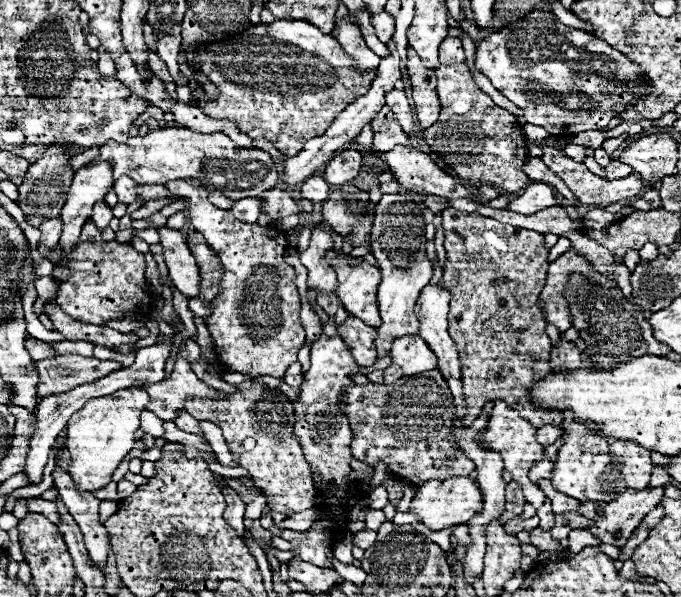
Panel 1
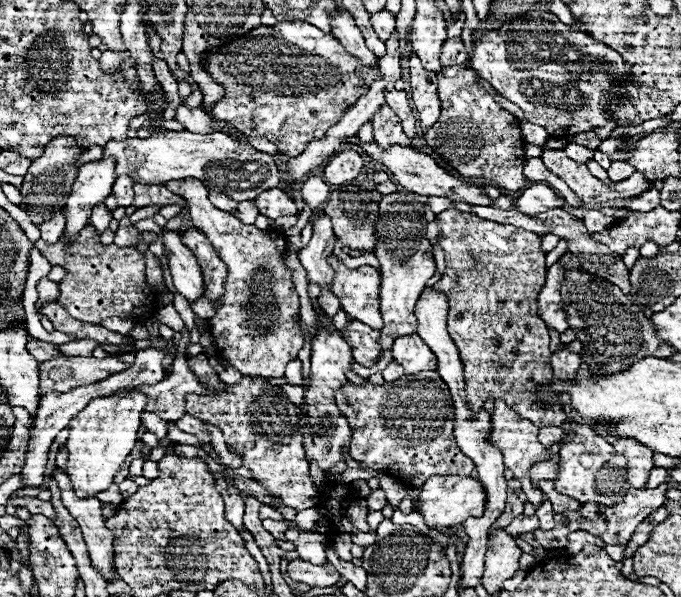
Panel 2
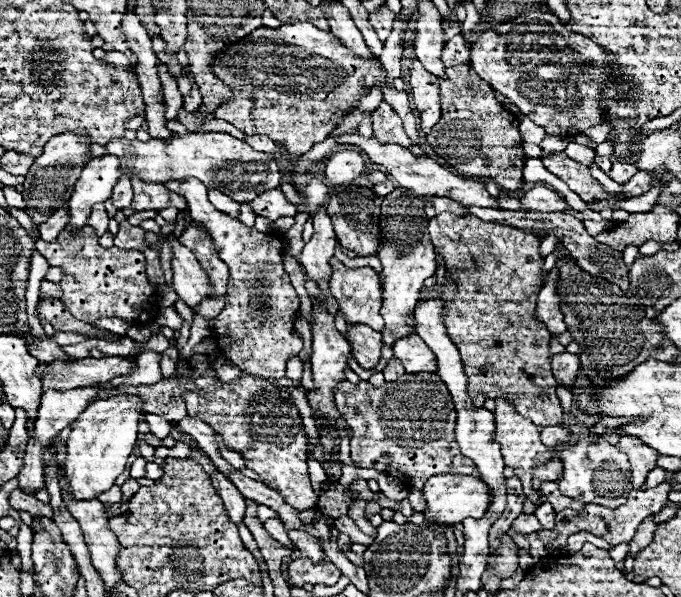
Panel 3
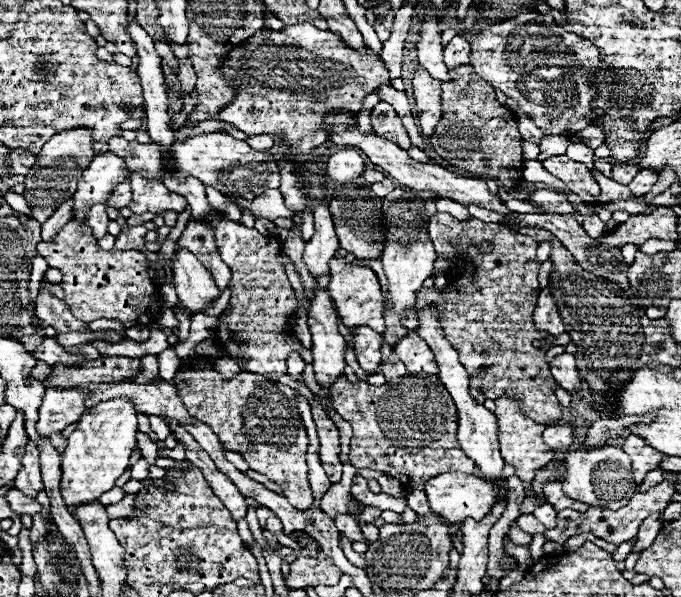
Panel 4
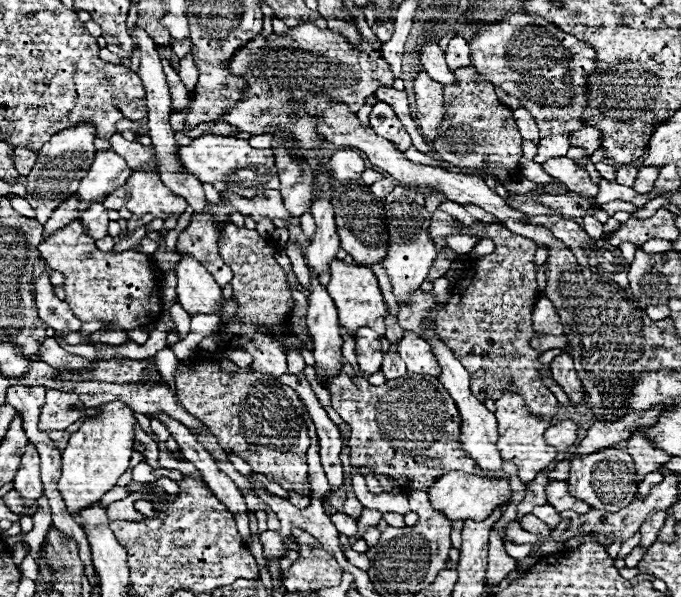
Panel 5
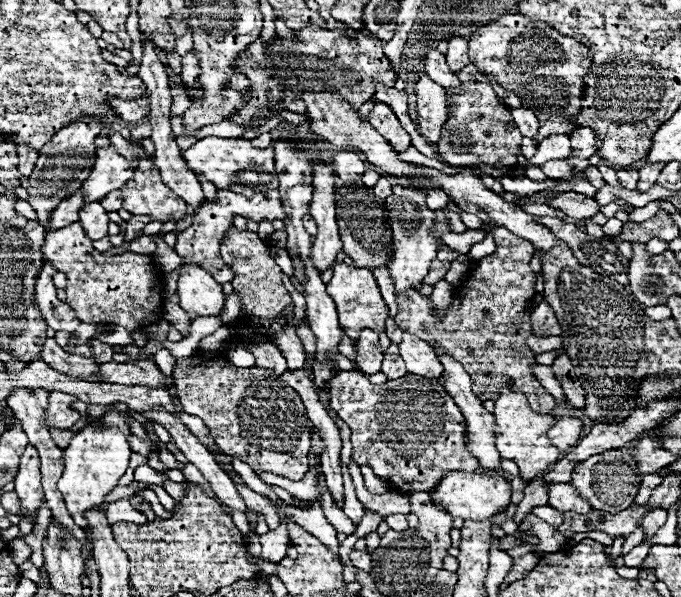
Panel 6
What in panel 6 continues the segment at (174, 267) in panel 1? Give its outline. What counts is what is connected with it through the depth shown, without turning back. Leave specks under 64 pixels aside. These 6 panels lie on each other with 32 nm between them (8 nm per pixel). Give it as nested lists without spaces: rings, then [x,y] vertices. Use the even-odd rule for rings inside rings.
[[[180,264],[178,298],[190,320],[198,316],[220,316],[224,308],[222,286],[198,264]]]

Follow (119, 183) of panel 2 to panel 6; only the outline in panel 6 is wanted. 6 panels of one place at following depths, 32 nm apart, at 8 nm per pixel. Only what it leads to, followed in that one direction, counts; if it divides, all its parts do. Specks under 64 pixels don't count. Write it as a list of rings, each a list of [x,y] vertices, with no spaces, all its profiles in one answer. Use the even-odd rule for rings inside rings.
[[[116,190],[116,192],[110,192],[104,200],[100,200],[100,204],[108,210],[108,212],[118,212],[124,204],[124,198],[122,198],[122,190]]]

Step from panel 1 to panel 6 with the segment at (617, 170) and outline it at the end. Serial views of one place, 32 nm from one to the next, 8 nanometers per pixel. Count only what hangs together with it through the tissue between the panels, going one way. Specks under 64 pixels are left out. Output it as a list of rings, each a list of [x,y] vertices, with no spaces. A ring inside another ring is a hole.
[[[622,168],[622,170],[618,170],[618,180],[620,180],[620,184],[624,188],[634,190],[636,188],[636,180],[638,180],[638,170],[634,170],[634,168]]]

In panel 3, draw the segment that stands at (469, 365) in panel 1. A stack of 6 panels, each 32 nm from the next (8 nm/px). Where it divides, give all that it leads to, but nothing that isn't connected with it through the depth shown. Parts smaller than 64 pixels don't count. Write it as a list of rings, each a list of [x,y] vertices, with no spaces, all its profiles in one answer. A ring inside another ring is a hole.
[[[452,212],[436,214],[436,216],[430,220],[430,224],[428,224],[428,234],[430,234],[432,244],[434,244],[434,246],[442,252],[442,256],[444,256],[444,260],[446,260],[446,276],[444,276],[444,284],[442,284],[442,286],[438,286],[438,290],[434,290],[434,292],[440,292],[440,296],[442,296],[442,298],[444,298],[444,302],[446,302],[446,316],[444,316],[446,332],[448,332],[448,336],[450,336],[450,340],[456,344],[456,348],[460,350],[460,358],[462,358],[462,364],[464,364],[464,370],[466,370],[466,376],[468,376],[468,398],[472,400],[472,404],[474,404],[474,406],[482,406],[486,398],[504,398],[504,400],[508,400],[510,404],[514,404],[514,406],[516,406],[516,412],[520,412],[520,416],[530,418],[534,424],[538,424],[538,426],[560,426],[560,424],[562,424],[562,420],[564,420],[564,412],[562,412],[562,406],[560,406],[560,400],[558,400],[556,392],[552,392],[548,386],[538,386],[538,384],[534,382],[534,374],[538,372],[538,368],[540,368],[540,366],[546,366],[546,364],[550,362],[550,352],[548,352],[550,332],[544,328],[544,324],[542,324],[540,320],[536,320],[536,296],[538,296],[538,292],[540,292],[540,288],[542,288],[542,266],[544,266],[544,258],[542,258],[542,256],[540,256],[540,252],[538,252],[538,248],[540,248],[540,238],[538,238],[538,236],[534,236],[534,234],[530,234],[530,232],[518,232],[518,228],[514,228],[514,226],[502,226],[502,224],[496,224],[496,222],[482,222],[482,220],[480,220],[480,218],[476,218],[474,214],[466,214],[466,216],[462,216],[462,218],[460,218],[460,216],[456,216],[456,214],[452,214]]]

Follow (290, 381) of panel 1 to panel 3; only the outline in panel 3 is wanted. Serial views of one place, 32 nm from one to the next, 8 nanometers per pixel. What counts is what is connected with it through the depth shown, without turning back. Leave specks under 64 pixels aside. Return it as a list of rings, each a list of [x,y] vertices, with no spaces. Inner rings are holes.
[[[294,356],[294,360],[287,362],[286,366],[286,378],[290,378],[292,382],[300,382],[302,378],[304,363],[298,356]]]

